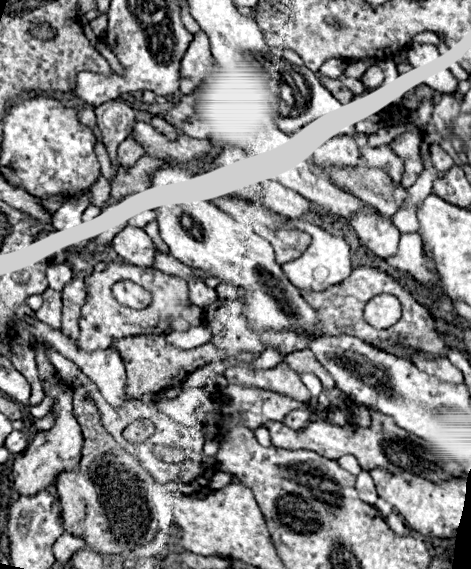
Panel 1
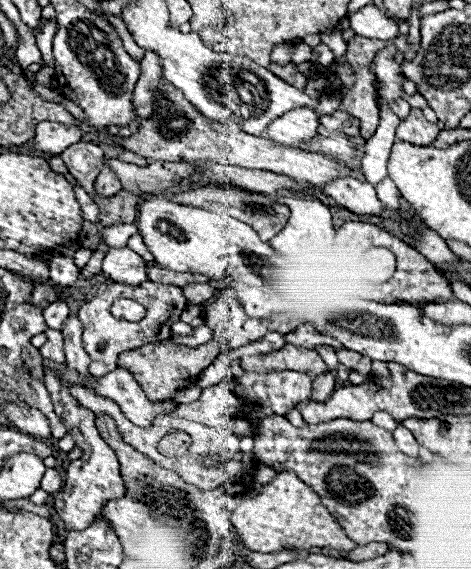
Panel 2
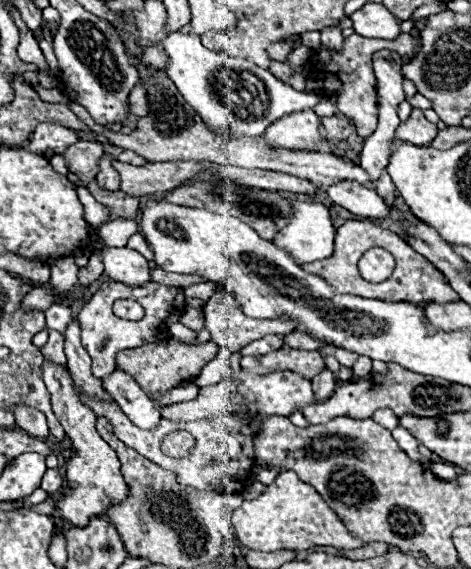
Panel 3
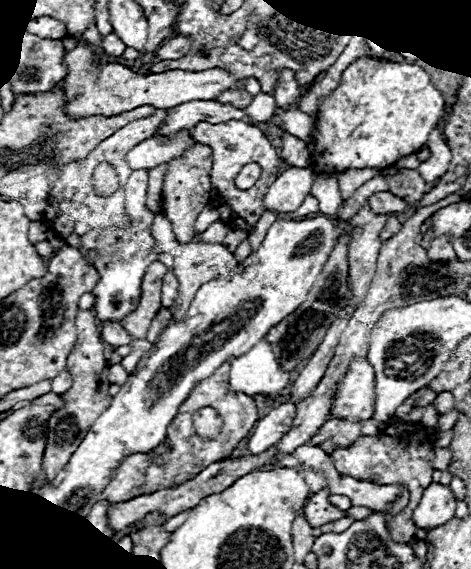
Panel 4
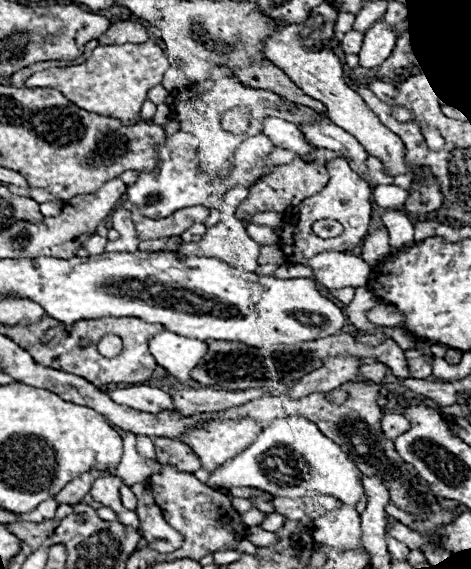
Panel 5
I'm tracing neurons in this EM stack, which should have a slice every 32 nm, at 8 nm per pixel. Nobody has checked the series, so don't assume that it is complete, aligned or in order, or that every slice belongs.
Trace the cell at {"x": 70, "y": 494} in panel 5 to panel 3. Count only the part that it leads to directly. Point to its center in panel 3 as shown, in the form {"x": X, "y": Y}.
{"x": 448, "y": 137}

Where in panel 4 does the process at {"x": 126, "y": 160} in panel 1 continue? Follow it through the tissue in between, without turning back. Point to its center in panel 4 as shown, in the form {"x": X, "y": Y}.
{"x": 381, "y": 202}

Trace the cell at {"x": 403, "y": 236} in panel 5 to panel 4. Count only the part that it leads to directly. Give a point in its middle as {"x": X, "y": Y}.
{"x": 300, "y": 124}

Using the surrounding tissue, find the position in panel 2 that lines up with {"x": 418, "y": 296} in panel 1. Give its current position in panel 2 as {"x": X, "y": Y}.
{"x": 408, "y": 242}

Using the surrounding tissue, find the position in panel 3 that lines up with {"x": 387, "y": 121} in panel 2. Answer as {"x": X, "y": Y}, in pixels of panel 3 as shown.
{"x": 387, "y": 121}

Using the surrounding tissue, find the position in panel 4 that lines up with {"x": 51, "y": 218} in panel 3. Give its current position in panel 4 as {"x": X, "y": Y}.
{"x": 360, "y": 133}

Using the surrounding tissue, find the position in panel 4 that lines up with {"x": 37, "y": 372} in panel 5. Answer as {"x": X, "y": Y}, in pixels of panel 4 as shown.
{"x": 185, "y": 495}

